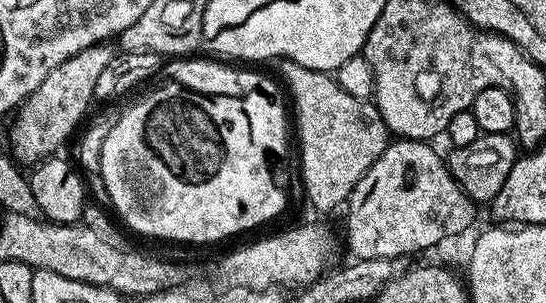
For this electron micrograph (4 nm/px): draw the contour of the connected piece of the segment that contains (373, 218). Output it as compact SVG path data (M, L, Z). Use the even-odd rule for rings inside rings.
M401 138L389 141L387 148L370 164L366 176L358 180L346 203L348 210L348 250L353 259L408 258L415 250L428 250L447 238L456 238L472 226L477 203L454 180L447 161L424 140Z

